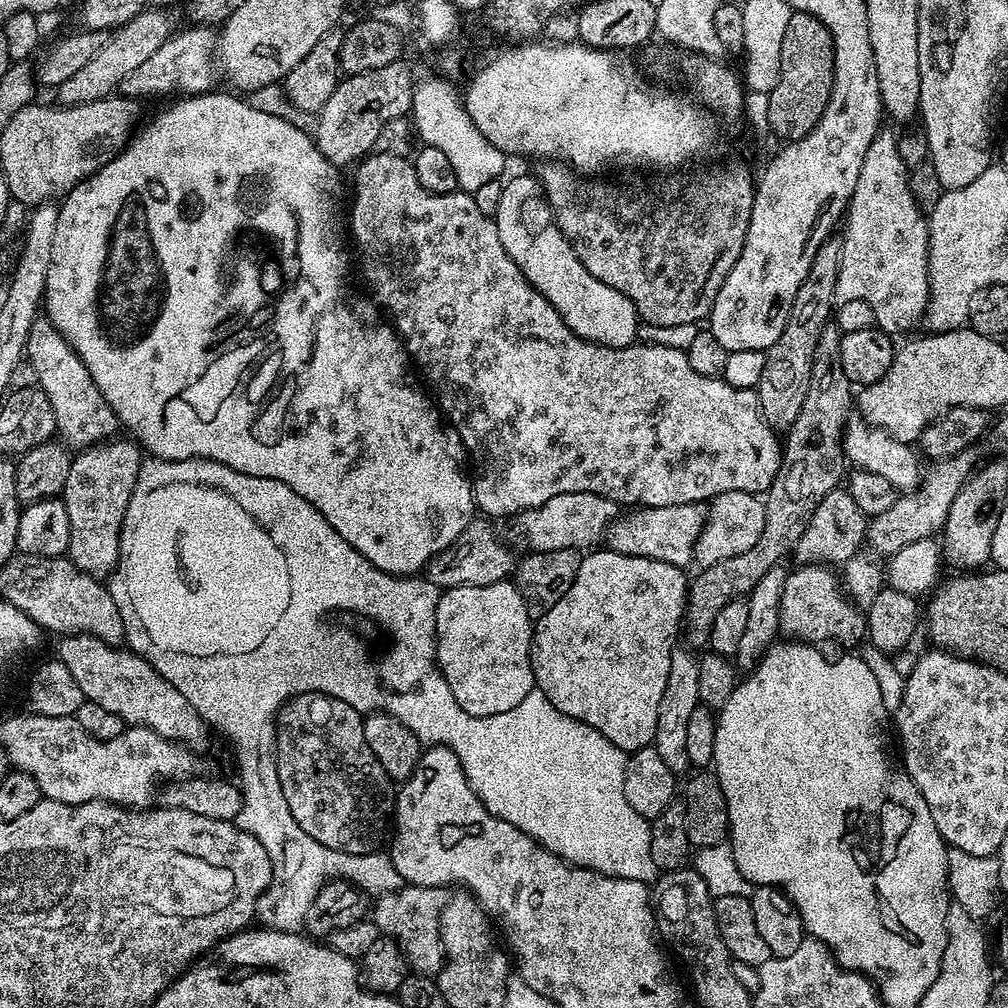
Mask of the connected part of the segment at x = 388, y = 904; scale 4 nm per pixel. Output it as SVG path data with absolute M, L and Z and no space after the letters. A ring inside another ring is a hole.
M413 884L399 888L397 892L391 892L379 897L370 912L372 923L380 929L383 935L391 936L393 940L397 940L409 965L417 973L425 976L435 977L446 963L446 940L440 928L440 915L442 915L444 908L448 905L448 898L449 893L443 888L423 888Z

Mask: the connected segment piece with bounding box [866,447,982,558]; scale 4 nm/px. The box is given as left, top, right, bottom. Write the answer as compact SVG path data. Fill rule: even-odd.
M975 447L966 448L948 460L929 463L915 490L908 490L897 495L890 510L885 510L882 514L869 519L866 533L867 547L872 547L873 553L881 552L881 554L876 554L887 558L898 550L902 550L902 546L910 546L910 542L918 542L927 536L935 537L944 527L948 511L958 490L962 490L964 483L981 463L982 456L979 456L976 451Z

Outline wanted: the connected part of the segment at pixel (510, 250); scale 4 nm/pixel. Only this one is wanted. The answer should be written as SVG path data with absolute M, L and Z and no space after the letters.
M535 175L516 176L504 184L502 202L498 202L494 219L506 254L510 254L530 286L558 310L562 322L566 322L574 334L607 348L626 348L637 339L638 317L634 302L630 302L626 294L614 290L614 286L598 282L598 278L582 266L578 254L574 254L570 242L562 234L552 207L544 197L544 188Z

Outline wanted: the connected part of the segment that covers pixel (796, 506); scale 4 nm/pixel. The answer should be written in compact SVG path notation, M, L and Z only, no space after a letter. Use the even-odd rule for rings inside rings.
M829 322L818 338L806 398L798 411L798 418L783 437L780 469L766 493L764 529L758 542L742 554L726 558L726 562L714 562L714 566L700 568L697 576L691 577L683 619L689 649L703 649L707 645L710 626L714 626L714 617L722 611L722 606L731 600L747 597L754 586L758 586L762 574L781 563L785 559L783 556L795 549L798 538L802 538L802 530L806 530L814 510L818 510L818 502L822 502L830 490L841 487L845 479L846 457L842 437L850 419L848 411L854 408L854 386L846 378L846 370L842 370L841 335L835 323Z

